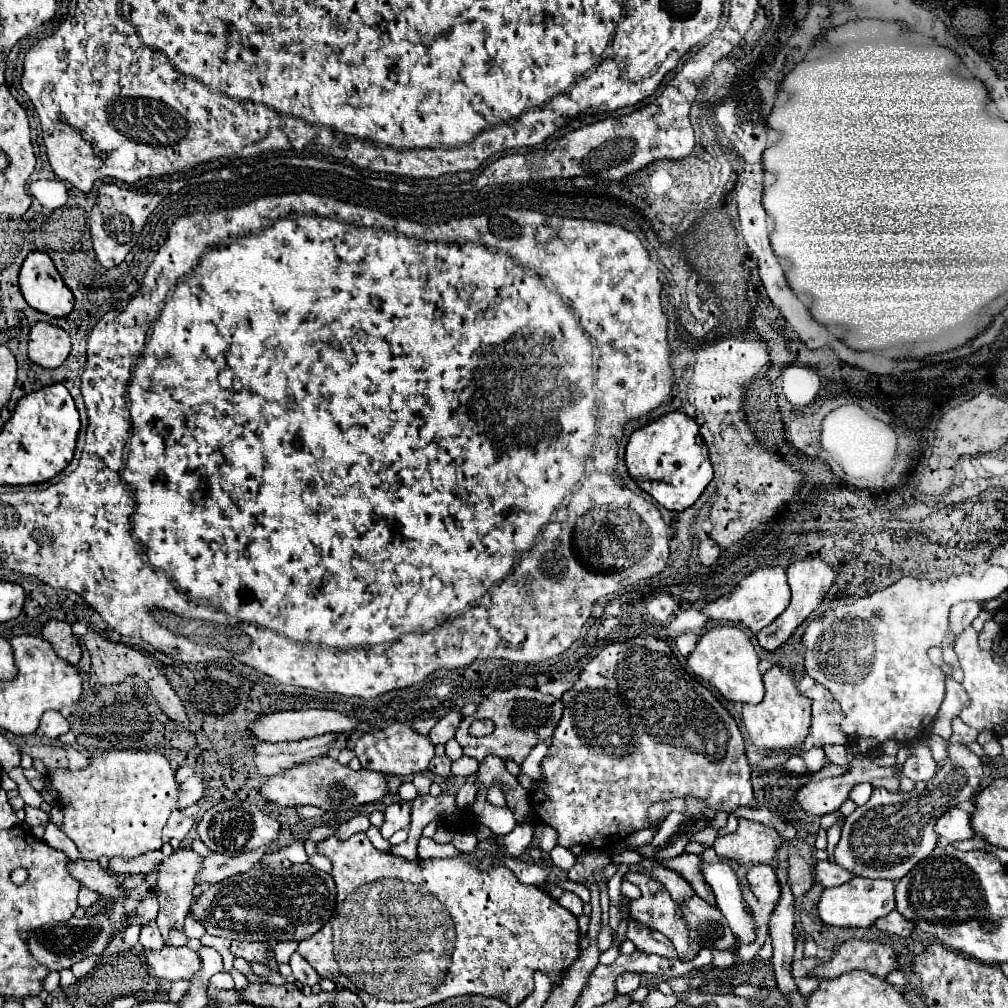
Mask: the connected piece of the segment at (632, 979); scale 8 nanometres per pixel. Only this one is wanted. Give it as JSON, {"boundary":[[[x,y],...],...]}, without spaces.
{"boundary":[[[624,972],[616,978],[616,992],[618,994],[630,994],[634,992],[642,982],[642,976],[636,972]]]}

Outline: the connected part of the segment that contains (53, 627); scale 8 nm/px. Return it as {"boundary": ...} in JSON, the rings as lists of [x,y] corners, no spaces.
{"boundary":[[[50,620],[44,630],[42,636],[54,646],[56,654],[64,660],[68,660],[72,666],[76,666],[80,662],[80,646],[76,636],[72,634],[72,628],[68,622],[58,622],[58,620]]]}

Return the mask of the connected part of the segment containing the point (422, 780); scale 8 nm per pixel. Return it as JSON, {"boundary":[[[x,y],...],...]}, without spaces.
{"boundary":[[[414,774],[412,782],[414,782],[414,786],[416,786],[416,790],[418,790],[420,796],[426,796],[428,790],[430,790],[430,784],[432,784],[432,780],[430,780],[428,774]]]}

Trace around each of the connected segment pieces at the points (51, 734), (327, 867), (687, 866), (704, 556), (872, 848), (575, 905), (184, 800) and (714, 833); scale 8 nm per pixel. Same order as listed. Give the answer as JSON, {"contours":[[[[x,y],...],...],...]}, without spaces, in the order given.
{"contours":[[[[46,712],[40,720],[40,732],[48,738],[58,738],[70,730],[66,718],[60,712]]],[[[316,854],[310,857],[308,862],[320,871],[324,871],[329,874],[331,873],[332,863],[326,856],[323,856],[321,854]]],[[[680,854],[676,858],[670,858],[670,860],[664,860],[664,866],[678,872],[682,878],[686,878],[690,882],[690,886],[694,888],[694,892],[704,898],[706,902],[710,902],[712,906],[716,906],[714,902],[714,894],[712,894],[712,888],[708,886],[708,882],[704,882],[704,876],[700,874],[700,868],[698,868],[698,862],[700,862],[700,856],[698,854]]],[[[706,538],[698,546],[698,556],[700,556],[700,562],[704,566],[712,566],[720,556],[720,546],[716,542],[712,542],[710,538]]],[[[948,742],[948,758],[944,760],[944,766],[922,792],[912,790],[910,794],[892,794],[884,788],[874,788],[870,800],[846,818],[842,838],[834,850],[836,864],[854,876],[900,880],[920,860],[930,856],[938,842],[938,834],[934,832],[936,818],[956,804],[970,800],[980,790],[982,772],[982,762],[976,754],[972,754],[964,744]]],[[[564,892],[562,896],[560,896],[560,906],[564,906],[566,910],[570,910],[572,914],[582,914],[582,900],[576,896],[576,894],[572,894],[572,892]]],[[[192,776],[188,778],[182,786],[180,786],[180,794],[178,794],[178,806],[176,810],[184,810],[192,804],[196,804],[202,798],[202,790],[206,788],[206,780],[202,776]]],[[[706,828],[700,832],[697,832],[694,836],[691,838],[691,842],[699,842],[702,844],[705,849],[713,847],[713,844],[715,842],[715,839],[718,836],[719,830],[716,830],[715,828]]]]}

